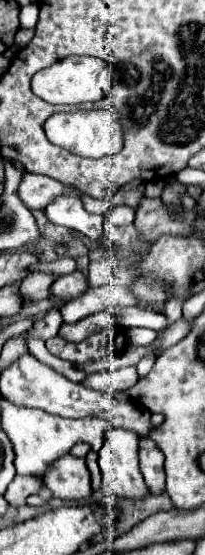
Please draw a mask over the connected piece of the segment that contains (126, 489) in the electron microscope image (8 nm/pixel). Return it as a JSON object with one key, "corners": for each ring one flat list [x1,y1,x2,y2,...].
{"corners":[[109,429,103,449,99,451,99,467,103,473,103,491,117,497,141,497,147,485,137,465,139,435,127,429]]}

